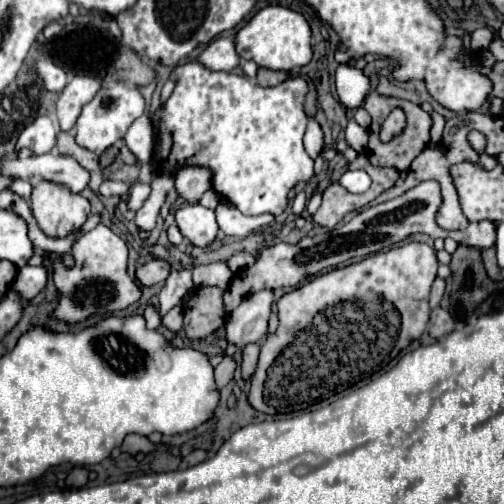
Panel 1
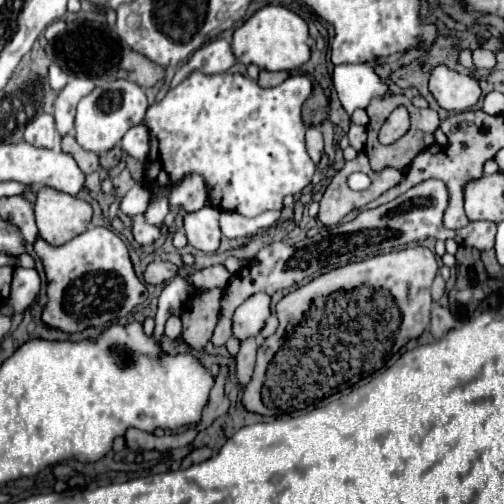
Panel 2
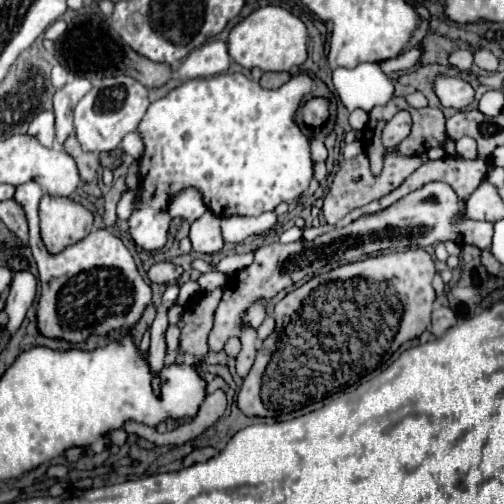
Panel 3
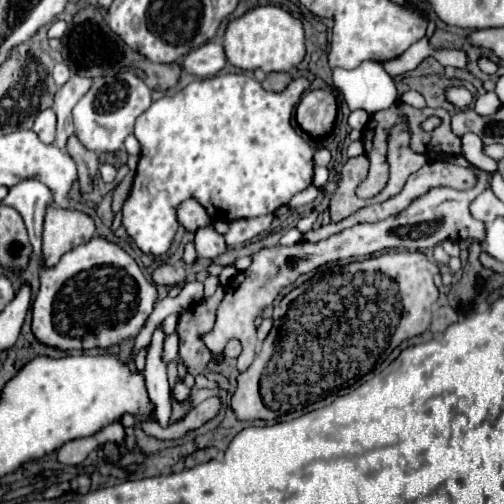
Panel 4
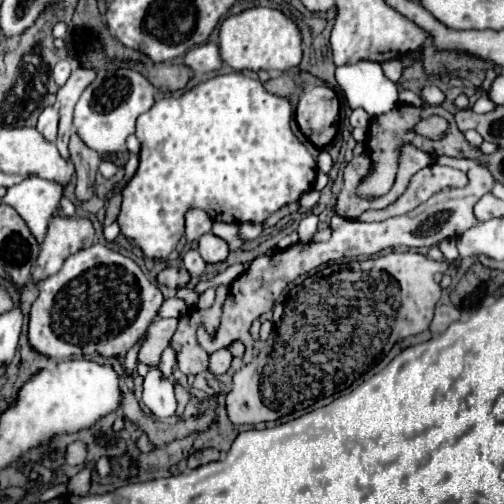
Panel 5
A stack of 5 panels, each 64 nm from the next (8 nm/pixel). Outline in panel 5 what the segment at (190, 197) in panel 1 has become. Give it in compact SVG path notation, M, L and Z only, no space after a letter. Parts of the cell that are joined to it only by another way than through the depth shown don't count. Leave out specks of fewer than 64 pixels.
M190 208L184 220L186 220L186 240L188 242L196 242L204 232L210 232L212 228L210 216L200 208Z

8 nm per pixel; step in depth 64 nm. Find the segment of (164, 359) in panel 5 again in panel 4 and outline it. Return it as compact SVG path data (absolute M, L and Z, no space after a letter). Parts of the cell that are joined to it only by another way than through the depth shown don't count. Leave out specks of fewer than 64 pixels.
M170 334L166 336L166 342L164 342L164 360L166 362L172 362L178 358L178 334Z

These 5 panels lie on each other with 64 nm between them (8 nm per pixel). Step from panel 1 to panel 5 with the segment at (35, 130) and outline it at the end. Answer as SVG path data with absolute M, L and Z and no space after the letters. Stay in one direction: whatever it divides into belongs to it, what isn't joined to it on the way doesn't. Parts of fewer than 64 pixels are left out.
M54 106L42 110L42 114L40 114L40 118L38 118L38 124L36 124L36 130L44 136L44 140L48 140L48 142L54 142L54 140L56 140L58 110L56 110Z

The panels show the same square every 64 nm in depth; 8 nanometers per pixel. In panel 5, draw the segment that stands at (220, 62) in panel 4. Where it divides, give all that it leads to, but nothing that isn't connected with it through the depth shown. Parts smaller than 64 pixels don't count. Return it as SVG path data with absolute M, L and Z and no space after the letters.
M206 42L200 44L196 48L192 48L186 56L184 56L184 64L198 74L208 74L214 72L222 66L222 58L220 58L220 48L214 42Z

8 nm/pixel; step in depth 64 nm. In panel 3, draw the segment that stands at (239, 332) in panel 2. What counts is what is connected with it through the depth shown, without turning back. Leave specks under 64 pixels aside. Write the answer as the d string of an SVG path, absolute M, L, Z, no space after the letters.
M260 298L260 300L252 302L252 304L244 310L242 322L244 322L244 326L248 326L248 328L258 328L266 316L268 316L268 314L266 314L266 300Z

